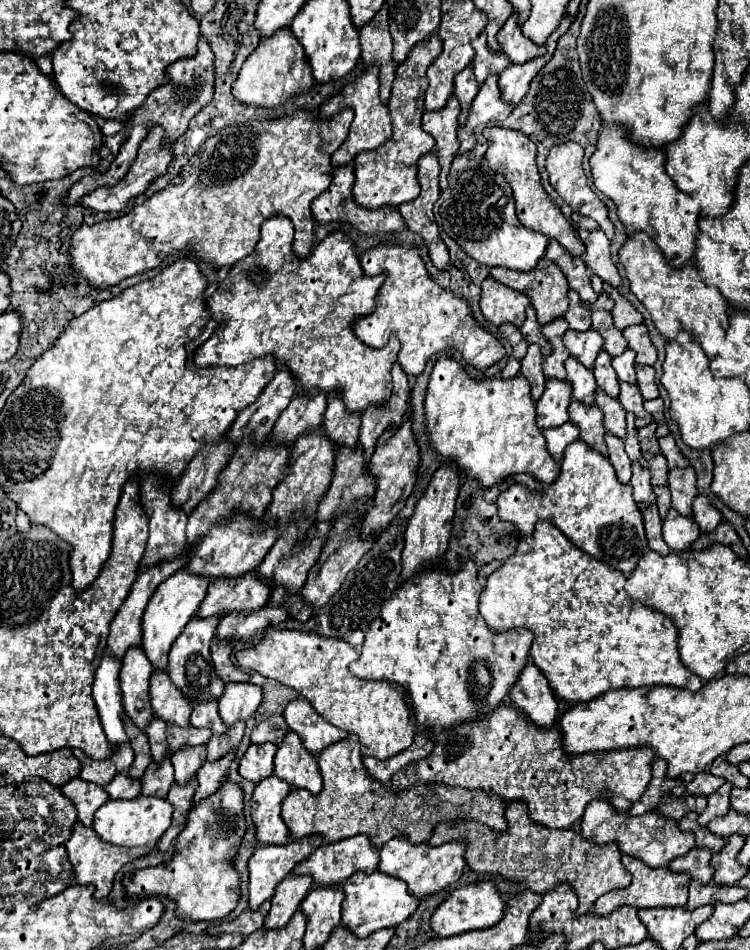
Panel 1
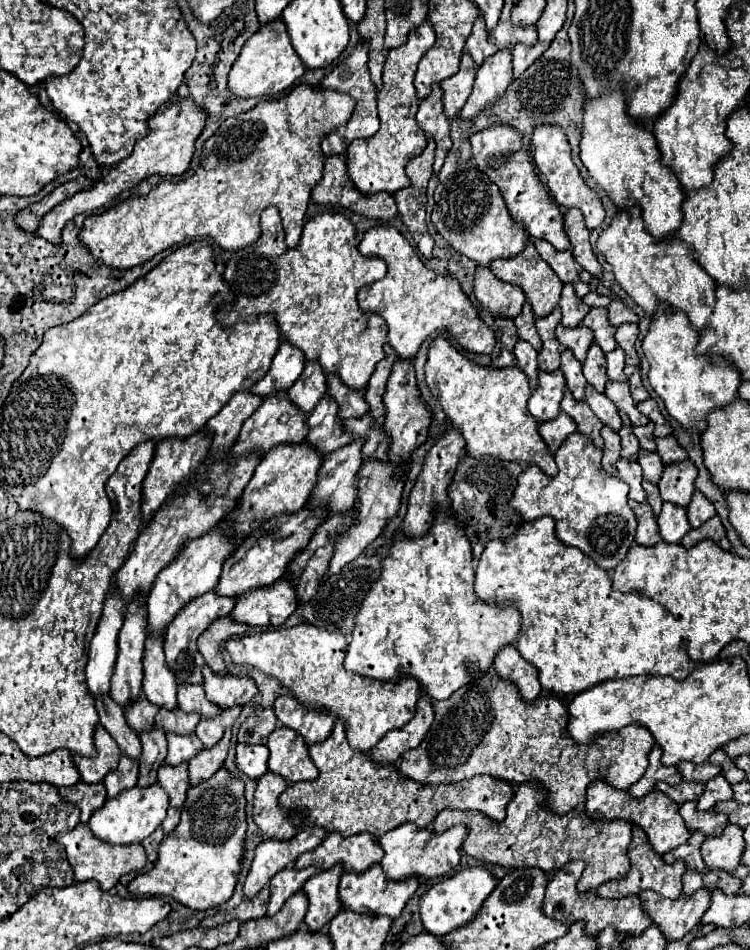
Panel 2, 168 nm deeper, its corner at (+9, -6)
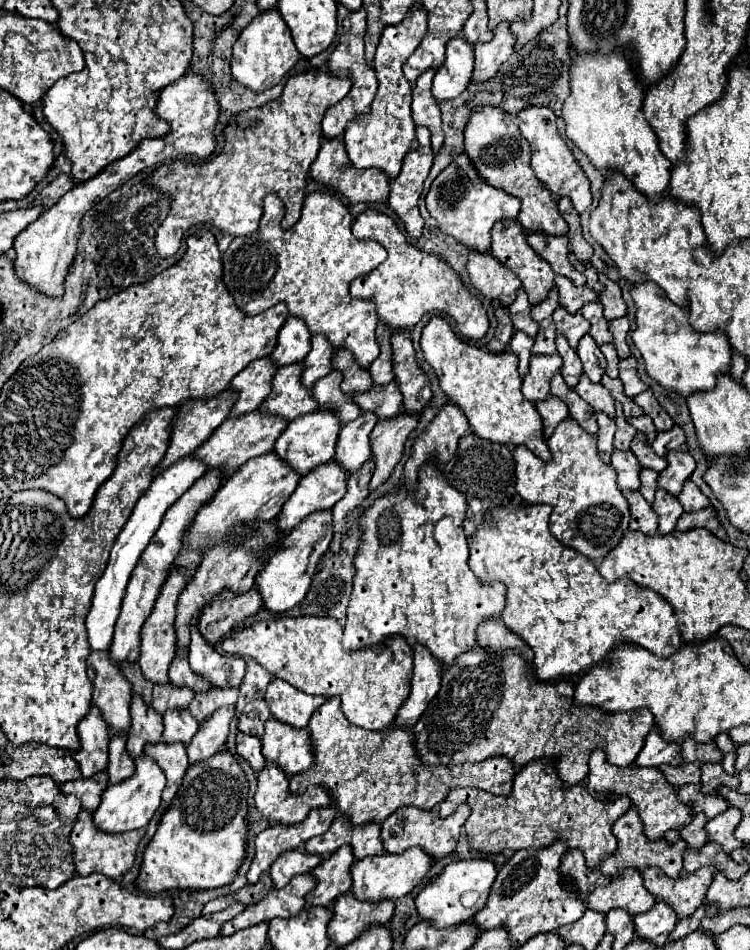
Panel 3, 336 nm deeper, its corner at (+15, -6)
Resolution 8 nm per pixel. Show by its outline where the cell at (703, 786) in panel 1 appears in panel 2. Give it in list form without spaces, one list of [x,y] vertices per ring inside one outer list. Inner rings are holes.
[[[679,762],[677,770],[681,772],[683,780],[687,782],[699,782],[699,784],[707,784],[711,778],[719,776],[721,774],[721,768],[709,764],[709,762],[703,762],[703,764],[689,764],[689,762]]]

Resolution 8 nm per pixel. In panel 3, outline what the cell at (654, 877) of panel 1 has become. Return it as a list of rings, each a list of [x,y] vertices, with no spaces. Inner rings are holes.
[[[631,806],[631,808],[615,822],[613,834],[615,834],[617,840],[619,840],[619,848],[617,848],[613,854],[605,856],[605,860],[601,860],[599,870],[601,870],[605,876],[617,874],[617,870],[623,868],[623,866],[633,866],[633,868],[637,868],[637,870],[643,870],[643,868],[647,868],[647,866],[659,866],[659,868],[661,868],[667,876],[671,876],[671,878],[677,878],[679,872],[683,870],[683,852],[685,852],[685,848],[687,848],[687,842],[685,842],[685,840],[677,840],[675,844],[669,844],[669,842],[665,842],[663,838],[661,838],[661,840],[649,840],[649,838],[645,838],[645,834],[643,834],[643,822],[641,822],[635,806]]]

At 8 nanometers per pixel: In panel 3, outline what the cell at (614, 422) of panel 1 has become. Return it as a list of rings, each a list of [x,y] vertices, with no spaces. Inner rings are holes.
[[[585,374],[579,378],[579,384],[577,384],[577,394],[589,402],[593,406],[593,410],[599,410],[599,412],[605,412],[607,416],[615,416],[615,400],[613,396],[609,394],[609,390],[605,390],[603,384],[593,384]]]

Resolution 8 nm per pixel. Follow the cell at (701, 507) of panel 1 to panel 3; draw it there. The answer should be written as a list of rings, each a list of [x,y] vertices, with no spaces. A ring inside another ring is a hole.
[[[691,480],[685,482],[685,486],[677,498],[685,512],[693,512],[693,510],[701,510],[701,508],[709,506],[709,498]]]

